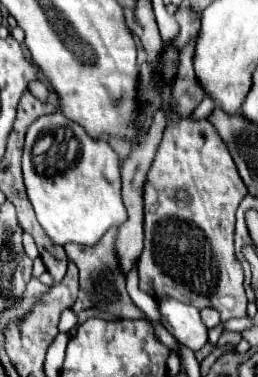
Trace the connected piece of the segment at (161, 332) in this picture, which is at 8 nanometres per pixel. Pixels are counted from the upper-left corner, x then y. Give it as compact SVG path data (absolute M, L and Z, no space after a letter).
M150 321L154 327L154 332L156 336L164 345L166 345L171 350L178 353L178 342L177 340L167 331L167 329L161 323L154 323Z

